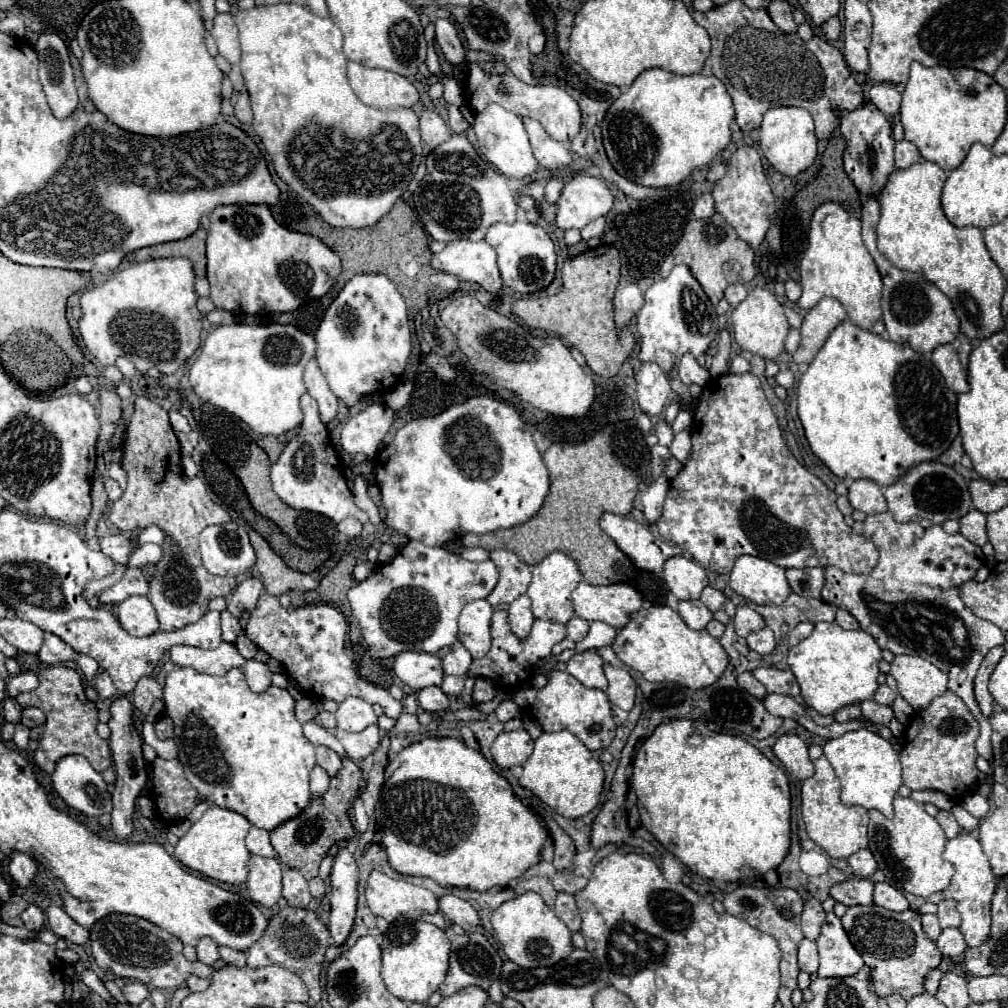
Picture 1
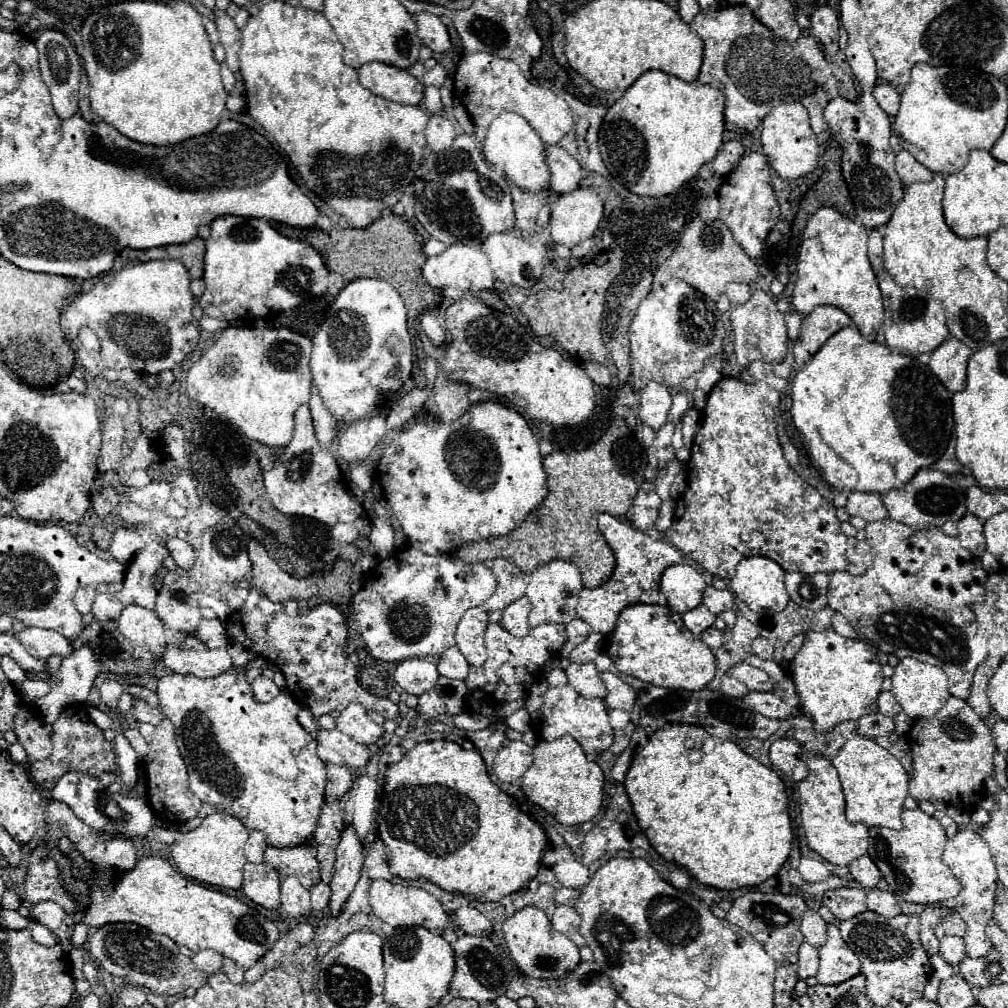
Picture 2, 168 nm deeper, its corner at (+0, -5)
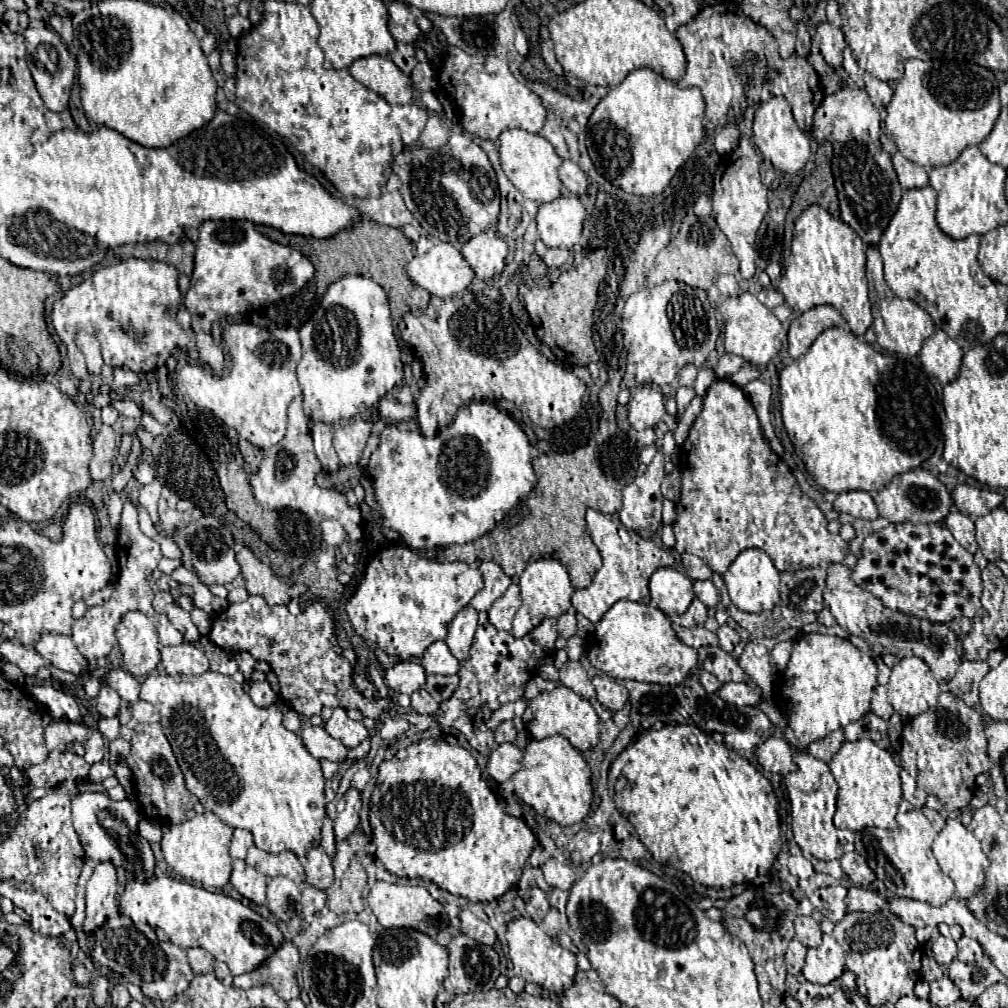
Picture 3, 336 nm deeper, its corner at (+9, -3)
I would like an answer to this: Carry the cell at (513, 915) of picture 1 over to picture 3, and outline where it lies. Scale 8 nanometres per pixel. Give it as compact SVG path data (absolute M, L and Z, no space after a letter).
M516 917L506 925L506 941L508 941L508 957L514 967L520 969L520 975L530 981L538 983L546 989L556 993L564 991L572 985L576 973L576 955L568 949L560 947L556 939L552 939L536 921L528 917Z

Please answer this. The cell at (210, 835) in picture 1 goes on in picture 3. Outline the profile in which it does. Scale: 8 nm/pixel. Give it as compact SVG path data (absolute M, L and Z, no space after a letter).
M204 811L202 815L192 817L180 825L168 827L162 837L162 855L168 867L186 881L202 885L206 889L218 889L230 881L232 873L232 857L230 857L230 841L234 829L220 821L212 811Z

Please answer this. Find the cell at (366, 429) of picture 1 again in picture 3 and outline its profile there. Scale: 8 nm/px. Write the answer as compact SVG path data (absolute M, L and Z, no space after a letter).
M358 419L334 431L334 449L342 461L342 465L354 465L360 461L360 455L370 437L372 423Z

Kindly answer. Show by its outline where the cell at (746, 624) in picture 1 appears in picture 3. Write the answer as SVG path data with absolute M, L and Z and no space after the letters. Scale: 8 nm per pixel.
M722 625L722 627L716 631L716 635L718 635L720 647L722 647L724 651L732 651L732 649L734 649L734 645L742 641L742 639L740 639L740 633L738 633L736 629L728 627L728 625Z

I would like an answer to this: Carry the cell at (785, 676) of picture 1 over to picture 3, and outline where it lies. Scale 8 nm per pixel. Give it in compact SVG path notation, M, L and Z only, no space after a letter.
M700 647L698 649L700 655L700 663L706 671L714 673L722 683L728 681L750 681L746 671L740 667L740 663L736 659L732 659L726 651L722 651L720 647Z

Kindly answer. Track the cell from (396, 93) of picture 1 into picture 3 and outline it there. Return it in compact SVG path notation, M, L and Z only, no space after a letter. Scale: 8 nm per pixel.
M364 57L350 65L350 75L364 87L376 91L390 105L406 105L412 101L412 81L404 75L390 57Z

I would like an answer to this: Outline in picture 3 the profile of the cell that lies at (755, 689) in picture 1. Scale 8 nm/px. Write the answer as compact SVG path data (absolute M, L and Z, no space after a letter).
M704 671L704 673L702 673L702 687L704 687L708 693L716 693L716 691L722 687L722 681L718 681L716 675Z

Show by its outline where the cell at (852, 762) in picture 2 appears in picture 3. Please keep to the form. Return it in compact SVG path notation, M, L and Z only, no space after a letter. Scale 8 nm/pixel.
M870 739L860 741L844 741L840 751L828 763L836 783L838 783L838 801L834 825L838 829L860 831L866 827L882 827L894 829L896 809L902 799L900 775L892 755L886 749L880 749Z

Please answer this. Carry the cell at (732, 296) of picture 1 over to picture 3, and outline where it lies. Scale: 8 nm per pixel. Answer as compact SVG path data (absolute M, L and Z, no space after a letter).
M720 275L716 281L716 287L720 289L720 293L724 297L736 297L740 293L740 287L738 287L738 281L734 275Z

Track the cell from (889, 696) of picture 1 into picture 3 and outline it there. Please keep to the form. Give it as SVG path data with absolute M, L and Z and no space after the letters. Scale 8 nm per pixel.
M876 687L874 689L874 697L872 697L872 705L870 705L870 711L872 713L876 713L878 717L882 717L882 719L890 719L890 715L894 713L894 709L892 709L892 705L888 703L888 699L886 699L886 687Z

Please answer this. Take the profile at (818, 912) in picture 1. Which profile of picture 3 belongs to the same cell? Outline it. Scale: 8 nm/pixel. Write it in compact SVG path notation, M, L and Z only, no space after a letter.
M798 915L794 919L794 927L796 927L796 939L806 945L806 947L818 947L822 941L822 929L820 923L814 921L812 917L804 917Z

